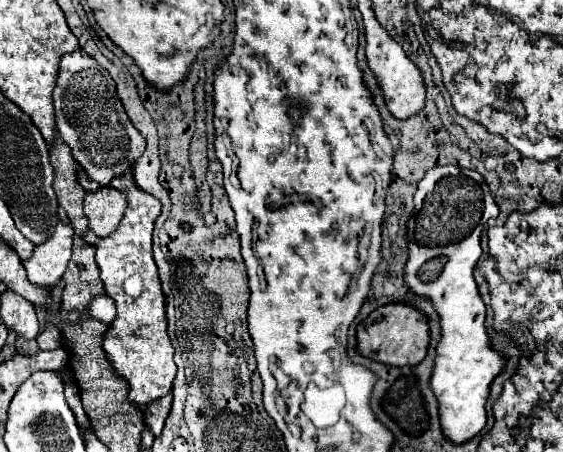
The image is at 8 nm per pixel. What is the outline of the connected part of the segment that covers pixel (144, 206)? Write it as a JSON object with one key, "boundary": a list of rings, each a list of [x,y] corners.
{"boundary":[[[125,171],[125,175],[113,179],[111,187],[125,193],[127,211],[121,225],[109,237],[97,239],[95,243],[95,261],[101,271],[101,281],[107,295],[117,305],[117,317],[109,325],[103,349],[115,371],[127,379],[131,387],[129,399],[143,409],[147,403],[171,391],[177,371],[173,363],[173,347],[167,335],[165,295],[161,291],[157,265],[151,253],[151,233],[153,223],[161,213],[161,203],[135,185],[131,171]]]}

